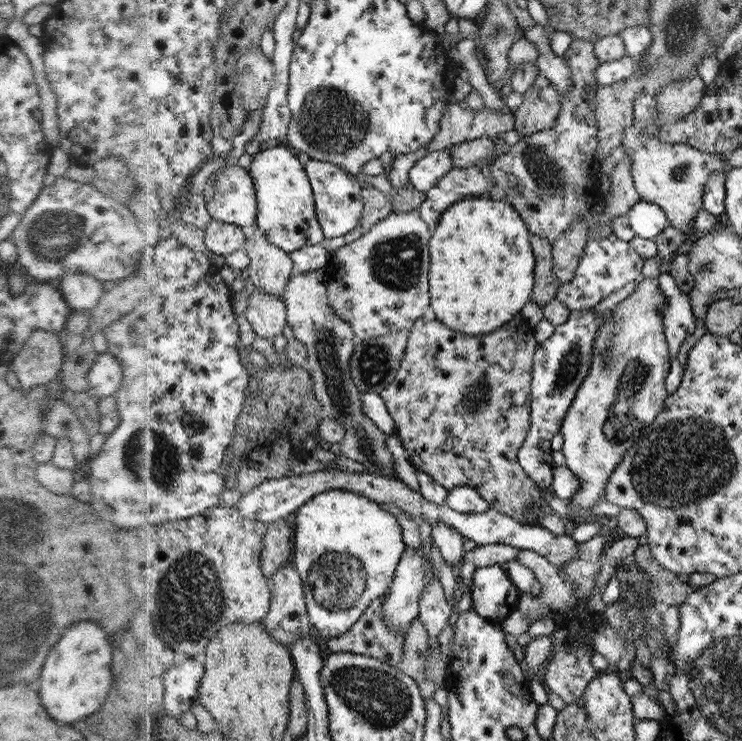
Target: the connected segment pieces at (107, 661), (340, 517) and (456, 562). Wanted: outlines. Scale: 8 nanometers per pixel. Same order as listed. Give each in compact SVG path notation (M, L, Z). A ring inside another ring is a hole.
M95 622L72 624L50 650L40 676L40 698L46 712L60 722L76 722L96 712L112 688L110 634Z
M346 489L329 490L304 503L296 513L294 561L304 579L315 632L322 639L338 639L361 622L378 598L389 595L398 565L407 548L398 517L386 505L382 506L364 494Z
M440 519L438 523L432 526L432 539L434 544L440 549L440 554L444 557L444 561L452 568L458 568L462 564L462 535L458 533L458 529L450 523L446 523L444 519Z

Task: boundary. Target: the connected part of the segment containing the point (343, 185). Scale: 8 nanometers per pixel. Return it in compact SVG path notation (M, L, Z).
M315 159L310 160L306 169L315 190L317 210L327 239L340 238L358 228L365 213L366 190L357 176L332 162Z

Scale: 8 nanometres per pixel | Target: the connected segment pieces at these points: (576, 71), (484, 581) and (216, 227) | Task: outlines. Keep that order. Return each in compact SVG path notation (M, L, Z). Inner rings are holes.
M574 39L572 40L572 44L568 47L566 54L563 56L566 64L568 64L568 70L570 70L570 80L572 80L572 89L562 96L559 94L561 98L561 106L559 116L555 119L555 127L548 128L544 131L536 132L531 136L522 137L517 145L512 146L506 150L506 153L502 154L492 163L492 174L493 180L495 181L495 185L500 186L500 188L504 188L504 192L506 192L507 202L512 204L521 214L522 218L526 218L526 222L530 222L529 233L533 236L540 236L545 240L548 240L551 244L556 242L558 238L561 237L562 234L569 231L573 224L577 224L578 221L582 220L582 217L588 216L589 212L592 208L596 207L600 200L592 198L588 192L586 192L586 188L588 188L589 181L589 172L595 169L595 167L599 167L600 161L596 158L598 154L599 148L599 140L597 138L597 120L596 115L592 111L592 108L588 102L586 102L587 94L586 88L590 86L590 90L596 90L599 87L598 79L597 79L597 68L598 64L600 64L601 60L598 59L596 55L596 51L594 50L594 42L593 40L584 40L584 39Z
M502 565L482 566L475 569L471 583L472 610L488 620L503 621L512 613L517 614L521 592L514 586Z
M213 219L206 232L207 246L218 255L228 256L246 247L246 234L240 225Z

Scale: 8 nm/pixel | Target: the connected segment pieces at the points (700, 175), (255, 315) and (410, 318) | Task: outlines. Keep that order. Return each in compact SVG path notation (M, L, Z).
M636 124L626 128L623 144L618 152L623 149L633 158L632 177L641 200L658 205L667 216L668 225L677 229L686 238L686 243L690 243L695 238L694 218L704 205L705 185L708 184L712 174L726 172L725 163L721 157L717 156L718 154L696 150L690 145L662 143L658 136L648 139L641 128L642 126Z
M257 287L251 298L247 317L255 326L258 336L274 340L276 336L284 334L284 328L289 325L285 295L272 295Z
M419 209L400 213L392 211L388 218L381 220L360 239L334 252L332 262L324 270L330 302L337 313L354 327L359 342L386 336L400 329L411 329L430 306L428 260L432 258L428 258L428 240L432 240L432 232L428 229Z

